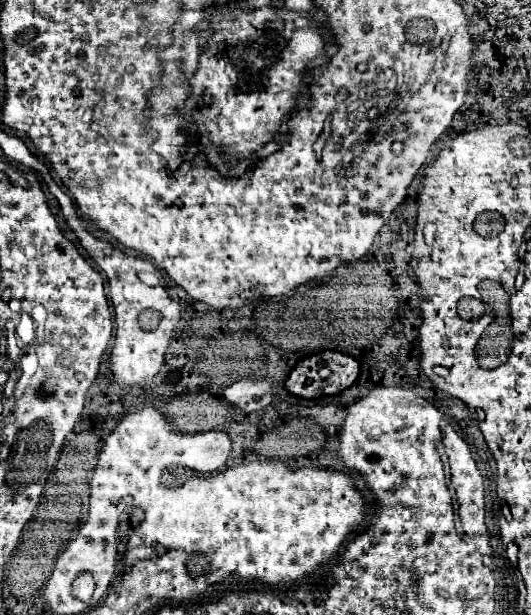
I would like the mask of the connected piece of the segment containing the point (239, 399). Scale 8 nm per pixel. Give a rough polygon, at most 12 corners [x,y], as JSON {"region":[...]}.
{"region":[[239,380],[223,400],[241,412],[271,404],[271,380]]}

